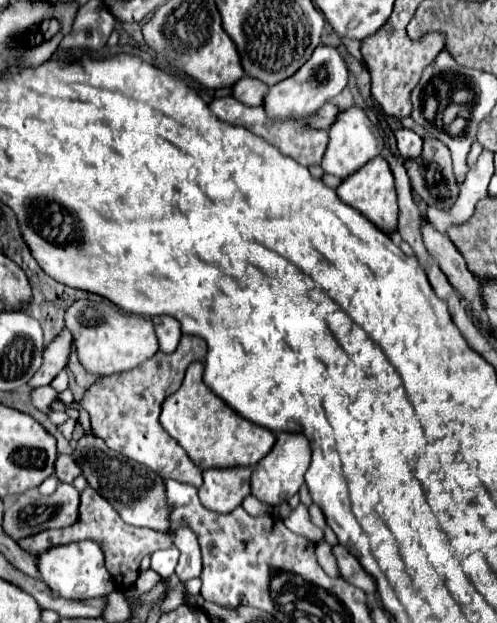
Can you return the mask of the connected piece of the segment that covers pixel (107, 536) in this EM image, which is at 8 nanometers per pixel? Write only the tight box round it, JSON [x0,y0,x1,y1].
[18,487,172,591]

